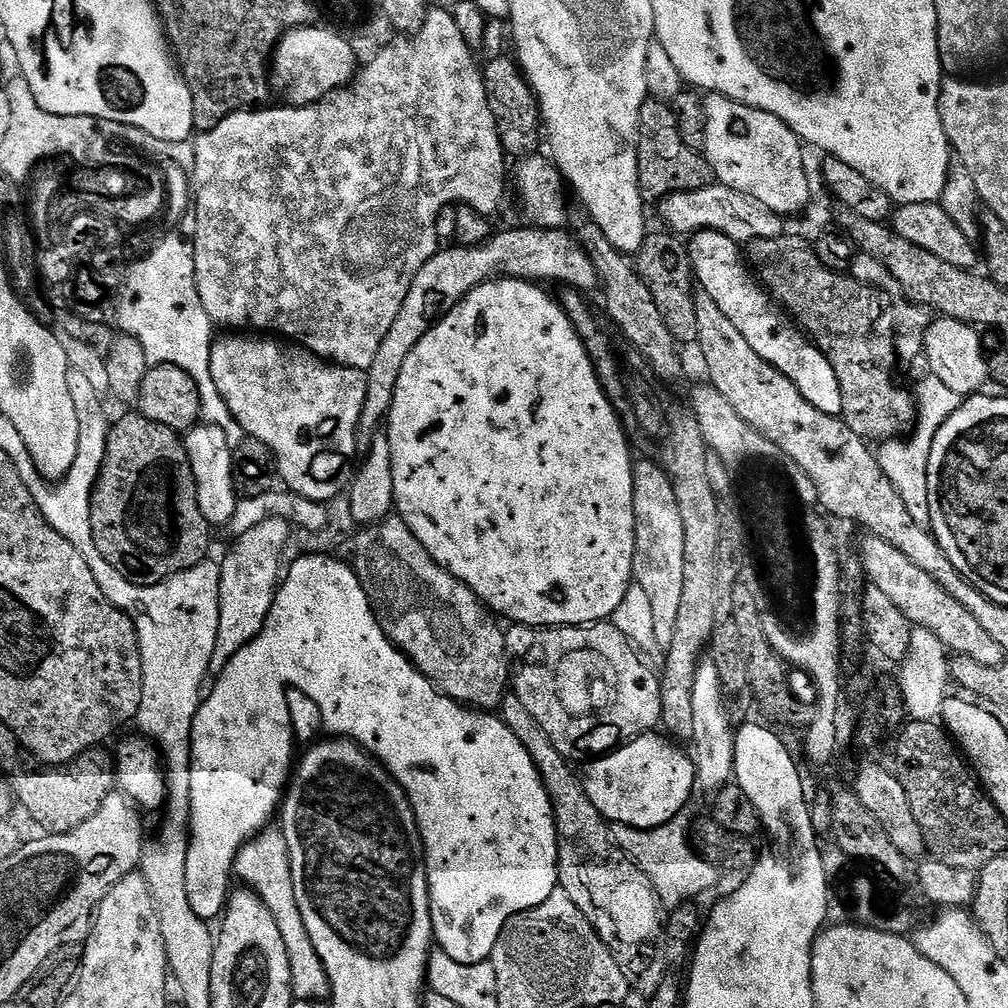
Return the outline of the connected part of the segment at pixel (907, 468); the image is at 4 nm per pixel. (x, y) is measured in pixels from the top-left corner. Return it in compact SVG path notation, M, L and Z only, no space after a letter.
M933 373L926 374L918 388L914 390L918 411L922 413L922 422L916 438L908 444L894 444L892 441L883 441L876 452L877 464L883 473L890 479L891 485L898 491L899 497L906 505L911 517L920 523L927 523L929 518L929 476L926 466L926 450L928 444L936 437L938 429L943 426L946 418L960 408L962 398L952 392L946 384Z

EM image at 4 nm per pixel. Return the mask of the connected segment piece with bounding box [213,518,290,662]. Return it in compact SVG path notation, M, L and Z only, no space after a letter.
M273 518L258 522L258 526L246 530L246 534L235 537L231 541L228 560L219 561L219 626L215 661L227 661L252 641L265 624L282 572L280 551L288 540L288 531L290 525L286 520Z

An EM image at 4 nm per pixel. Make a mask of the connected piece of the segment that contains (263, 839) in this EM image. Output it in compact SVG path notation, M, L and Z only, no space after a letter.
M270 826L245 843L236 855L233 873L238 880L242 880L240 882L243 885L251 888L266 902L267 909L274 915L274 922L286 944L287 957L290 958L293 997L296 1000L325 1001L331 995L328 975L306 933L301 911L298 910L290 870L289 847L286 846L283 831L279 827Z

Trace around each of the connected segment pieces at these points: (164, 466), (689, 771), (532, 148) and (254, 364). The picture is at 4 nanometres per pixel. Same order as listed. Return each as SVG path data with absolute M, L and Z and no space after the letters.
M129 414L111 425L91 502L90 525L93 526L99 553L110 566L133 582L156 584L168 576L190 570L209 555L210 525L198 506L196 479L188 461L188 452L181 433L170 426L150 422L150 418L139 414Z
M656 735L637 736L636 739L621 744L619 748L593 759L596 761L582 772L584 789L590 802L594 802L594 806L598 806L605 820L612 824L625 824L639 829L660 827L684 812L683 808L687 806L692 791L698 788L694 762L691 761L689 753L683 747L680 749L667 744L672 742L663 735L660 735L661 737Z
M496 56L487 65L483 65L484 86L488 95L488 105L496 119L496 129L505 153L509 157L523 158L537 151L536 143L542 140L542 123L536 95L515 59L507 60Z
M224 334L215 341L210 354L210 374L214 378L214 386L218 386L218 394L230 406L230 414L239 422L247 435L258 438L258 442L266 442L266 446L272 452L275 471L280 471L280 476L285 480L287 491L297 492L302 498L310 498L321 502L329 502L336 495L343 493L346 488L346 476L340 471L348 464L348 459L356 452L358 441L356 439L356 427L360 424L360 414L362 406L366 400L366 386L368 385L367 375L358 368L343 368L340 364L333 364L323 360L320 356L315 356L308 348L302 348L295 342L285 342L280 338L269 338L264 334Z

